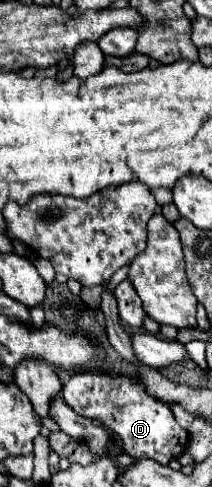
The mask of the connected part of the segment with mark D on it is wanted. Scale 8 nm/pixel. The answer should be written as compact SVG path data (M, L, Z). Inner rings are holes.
M83 372L73 374L63 384L65 402L81 416L101 422L105 428L113 430L123 450L133 458L153 458L159 464L169 464L169 460L179 458L189 442L187 430L183 430L169 408L169 404L147 394L145 386L131 376L111 376L103 372Z

